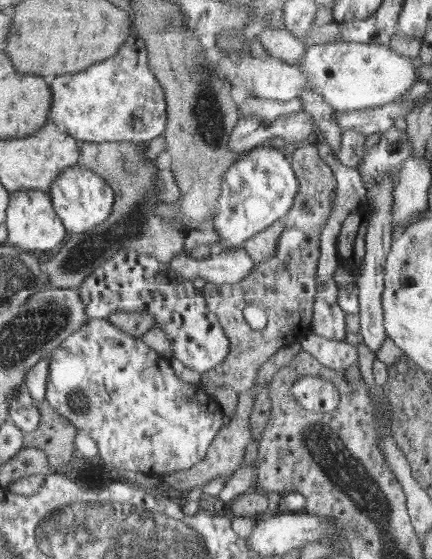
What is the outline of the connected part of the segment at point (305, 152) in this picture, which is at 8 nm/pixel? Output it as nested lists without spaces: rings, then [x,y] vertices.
[[[317,146],[299,147],[292,155],[292,165],[300,182],[300,189],[296,194],[296,201],[291,211],[284,218],[284,231],[280,236],[277,250],[270,261],[256,263],[255,274],[244,281],[219,286],[207,283],[202,289],[209,308],[219,317],[226,337],[230,341],[230,353],[218,367],[202,374],[200,384],[208,393],[216,393],[221,387],[232,387],[238,393],[248,391],[254,387],[260,367],[276,355],[285,346],[301,341],[307,332],[311,332],[315,297],[317,296],[317,275],[321,256],[321,235],[330,219],[335,200],[332,192],[336,193],[337,181],[334,167],[328,165],[319,154]]]

